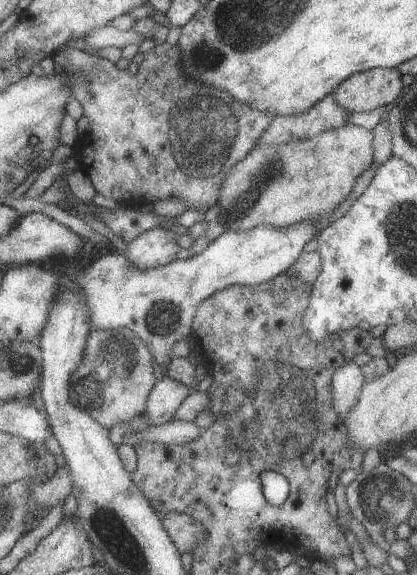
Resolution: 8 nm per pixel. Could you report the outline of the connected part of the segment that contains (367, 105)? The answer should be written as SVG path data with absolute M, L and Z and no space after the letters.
M374 68L349 75L337 85L332 95L336 103L351 114L391 104L401 88L401 74L396 68Z

